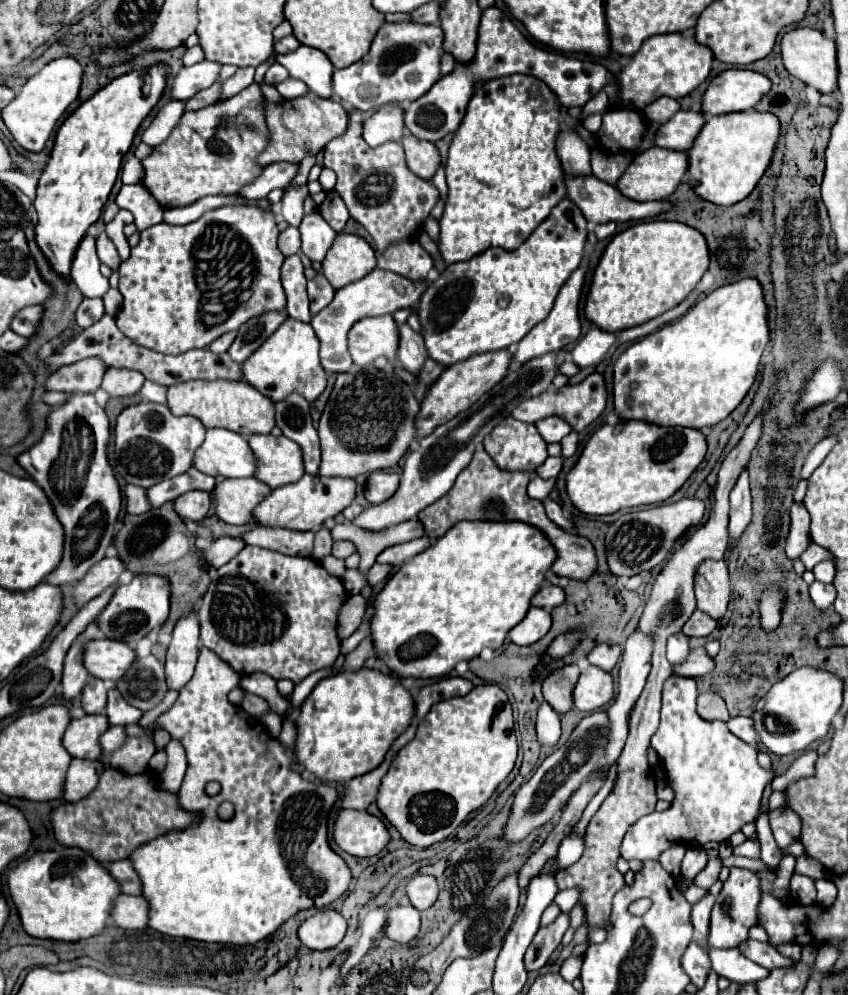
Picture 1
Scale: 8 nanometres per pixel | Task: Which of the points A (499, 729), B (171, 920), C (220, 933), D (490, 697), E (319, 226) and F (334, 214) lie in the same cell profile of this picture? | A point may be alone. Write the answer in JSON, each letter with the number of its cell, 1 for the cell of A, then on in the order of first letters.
{"A":1,"B":2,"C":2,"D":1,"E":3,"F":4}

